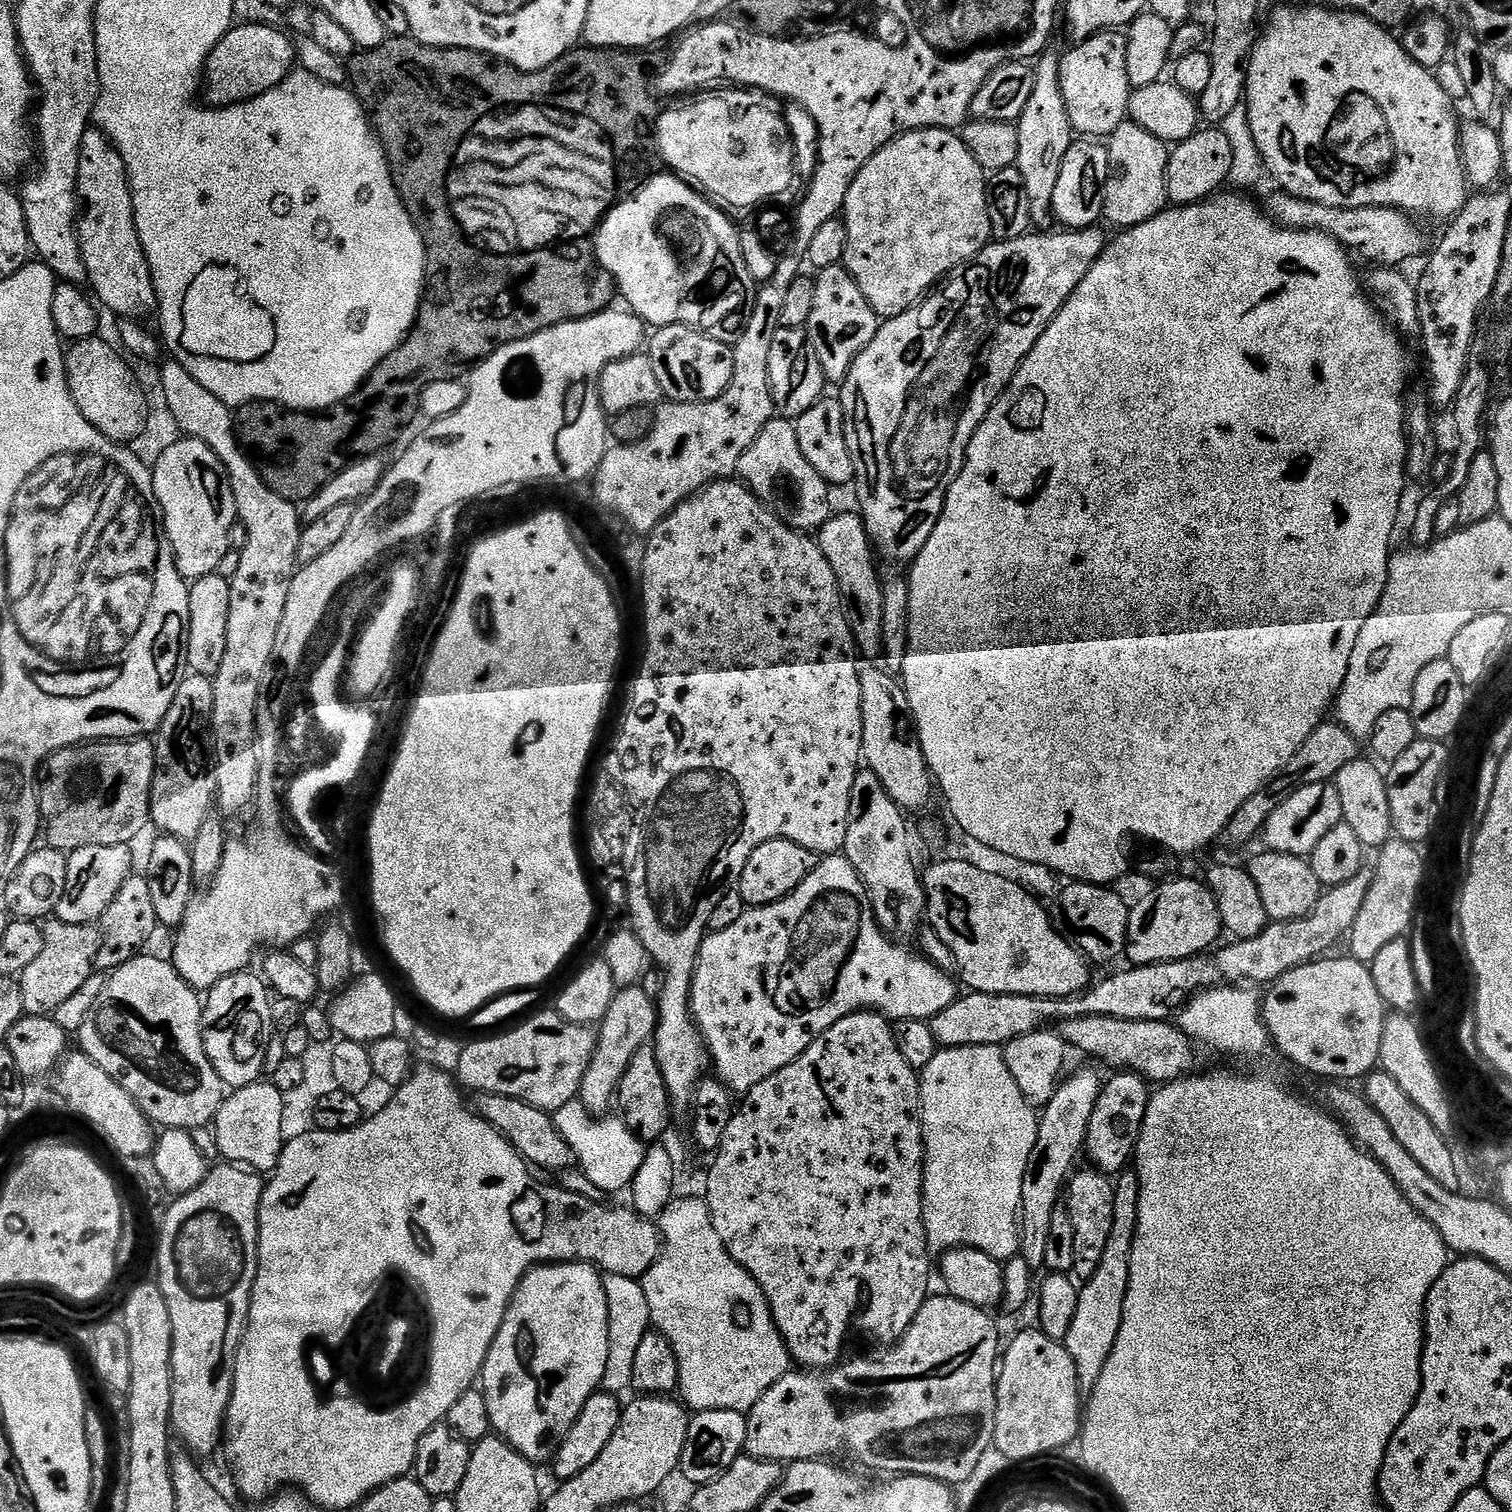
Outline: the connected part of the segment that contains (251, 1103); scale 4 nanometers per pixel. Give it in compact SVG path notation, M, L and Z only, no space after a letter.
M257 1082L229 1091L214 1121L216 1148L224 1155L223 1159L236 1166L247 1166L260 1174L275 1172L286 1143L282 1134L283 1106L284 1093L271 1082Z

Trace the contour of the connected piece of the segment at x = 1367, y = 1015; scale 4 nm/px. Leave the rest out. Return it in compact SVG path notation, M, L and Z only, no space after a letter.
M1344 956L1337 960L1321 958L1310 964L1299 964L1275 981L1267 989L1268 997L1265 995L1262 1000L1264 1025L1274 1048L1302 1071L1332 1080L1328 1082L1356 1082L1352 1080L1367 1077L1379 1065L1379 1047L1386 1019L1386 1005L1382 994L1378 994L1378 986L1374 986L1371 967Z

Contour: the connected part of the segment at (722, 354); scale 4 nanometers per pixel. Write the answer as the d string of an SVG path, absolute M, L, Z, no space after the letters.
M684 324L656 328L653 333L647 341L646 354L650 358L650 366L654 366L654 375L658 378L660 391L669 401L678 404L705 404L708 400L718 398L728 389L734 374L734 358L729 345L718 342L697 329L687 328Z

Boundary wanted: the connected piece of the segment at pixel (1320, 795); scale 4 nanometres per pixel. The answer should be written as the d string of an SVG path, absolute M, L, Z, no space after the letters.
M1335 783L1306 786L1290 794L1290 798L1286 798L1286 802L1282 802L1278 810L1270 814L1262 833L1262 840L1268 843L1267 851L1308 858L1311 857L1314 846L1322 842L1322 837L1329 830L1334 830L1334 826L1338 826L1343 819L1342 802L1338 799Z

